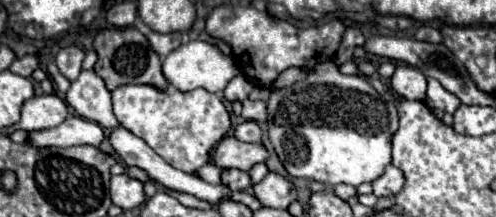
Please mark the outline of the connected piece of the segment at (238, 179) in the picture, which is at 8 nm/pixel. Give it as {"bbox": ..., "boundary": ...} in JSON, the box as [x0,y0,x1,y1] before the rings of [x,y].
{"bbox":[221,170,251,190],"boundary":[[[223,170],[221,182],[225,186],[231,186],[231,190],[247,190],[251,186],[251,178],[243,170]]]}

